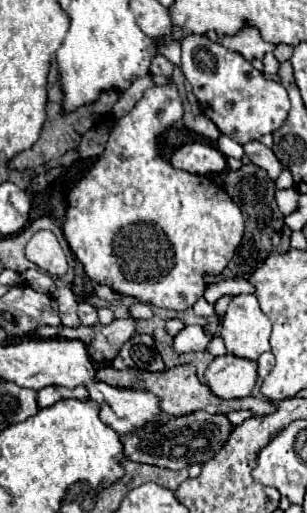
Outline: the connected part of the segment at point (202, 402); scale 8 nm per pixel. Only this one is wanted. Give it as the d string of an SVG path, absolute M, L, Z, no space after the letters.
M183 364L183 366L175 366L163 372L147 372L147 370L137 370L137 368L125 368L125 370L117 370L117 368L101 368L97 372L97 380L107 382L111 386L119 386L119 388L141 388L147 392L153 392L157 398L161 398L161 410L169 416L185 416L197 410L205 410L209 414L229 414L231 410L251 410L253 416L265 416L275 412L275 404L267 398L255 398L255 396L247 396L247 398L235 398L235 400L223 400L217 398L207 384L201 384L195 368L191 364Z

